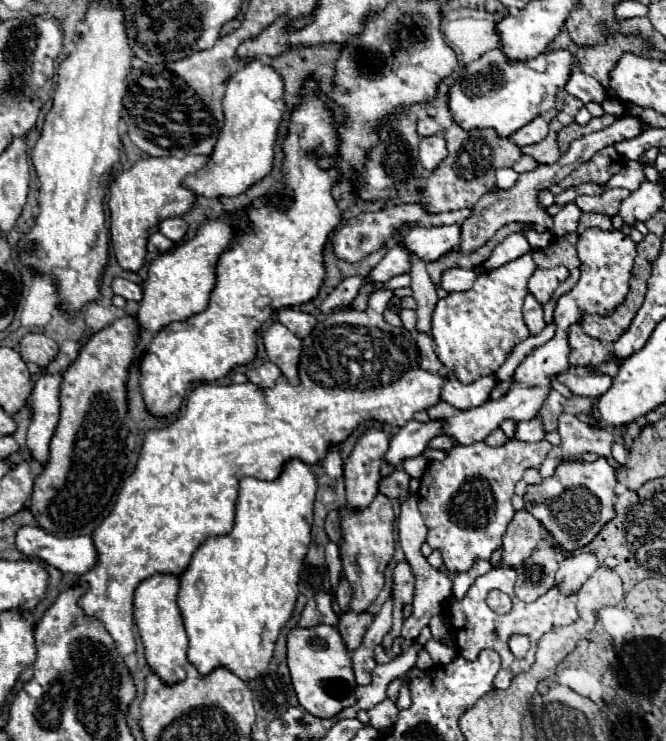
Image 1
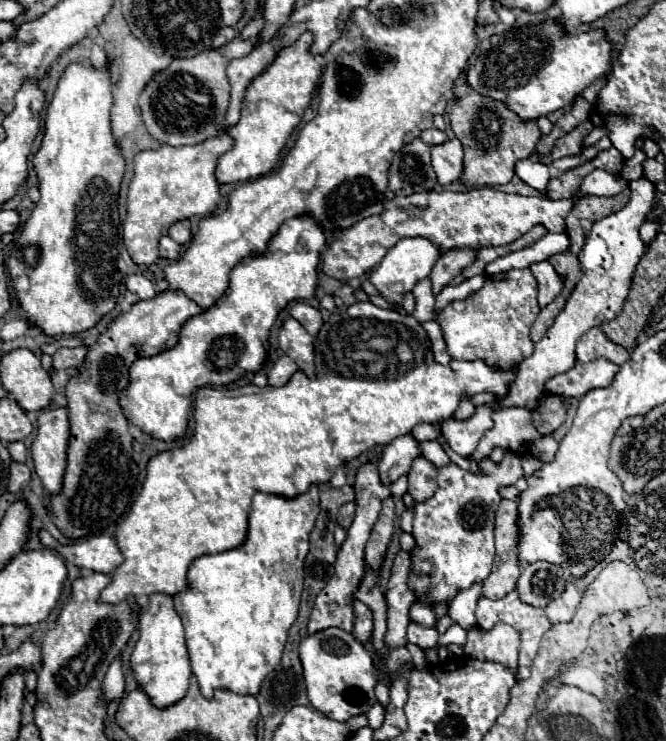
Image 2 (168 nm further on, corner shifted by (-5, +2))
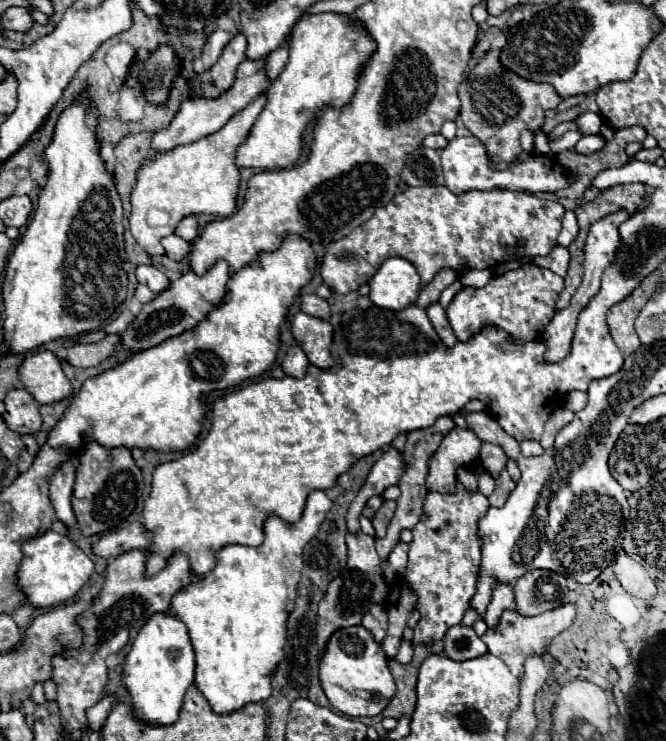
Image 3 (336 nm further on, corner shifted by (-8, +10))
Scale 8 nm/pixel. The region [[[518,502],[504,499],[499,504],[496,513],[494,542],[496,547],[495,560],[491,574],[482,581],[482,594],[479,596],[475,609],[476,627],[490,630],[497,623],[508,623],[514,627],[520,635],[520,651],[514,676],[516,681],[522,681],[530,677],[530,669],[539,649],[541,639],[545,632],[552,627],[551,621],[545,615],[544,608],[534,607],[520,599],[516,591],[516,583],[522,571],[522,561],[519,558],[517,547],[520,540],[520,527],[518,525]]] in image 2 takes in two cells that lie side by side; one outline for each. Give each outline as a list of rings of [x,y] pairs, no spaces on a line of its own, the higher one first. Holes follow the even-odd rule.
[[[504,499],[496,513],[494,542],[495,560],[491,574],[482,581],[482,596],[498,600],[516,590],[516,583],[522,571],[522,561],[517,547],[520,540],[518,525],[518,502]]]
[[[510,591],[503,599],[493,600],[488,597],[479,596],[478,603],[475,609],[476,627],[490,630],[497,623],[508,623],[511,627],[514,627],[520,635],[520,651],[518,654],[518,662],[514,676],[516,681],[522,681],[530,677],[530,669],[533,666],[533,660],[536,657],[536,653],[539,649],[541,639],[545,632],[552,627],[551,621],[548,620],[545,615],[544,608],[534,607],[529,605],[520,599],[518,591]]]

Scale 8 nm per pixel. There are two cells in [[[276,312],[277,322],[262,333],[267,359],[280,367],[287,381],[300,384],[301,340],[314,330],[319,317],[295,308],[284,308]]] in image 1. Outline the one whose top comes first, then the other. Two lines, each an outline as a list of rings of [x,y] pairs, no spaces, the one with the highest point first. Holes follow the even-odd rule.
[[[295,308],[277,310],[277,321],[280,321],[287,329],[292,331],[300,340],[304,340],[315,328],[318,315],[310,315]]]
[[[280,321],[272,324],[262,333],[267,359],[278,365],[282,376],[291,384],[300,384],[299,362],[301,361],[301,340]]]

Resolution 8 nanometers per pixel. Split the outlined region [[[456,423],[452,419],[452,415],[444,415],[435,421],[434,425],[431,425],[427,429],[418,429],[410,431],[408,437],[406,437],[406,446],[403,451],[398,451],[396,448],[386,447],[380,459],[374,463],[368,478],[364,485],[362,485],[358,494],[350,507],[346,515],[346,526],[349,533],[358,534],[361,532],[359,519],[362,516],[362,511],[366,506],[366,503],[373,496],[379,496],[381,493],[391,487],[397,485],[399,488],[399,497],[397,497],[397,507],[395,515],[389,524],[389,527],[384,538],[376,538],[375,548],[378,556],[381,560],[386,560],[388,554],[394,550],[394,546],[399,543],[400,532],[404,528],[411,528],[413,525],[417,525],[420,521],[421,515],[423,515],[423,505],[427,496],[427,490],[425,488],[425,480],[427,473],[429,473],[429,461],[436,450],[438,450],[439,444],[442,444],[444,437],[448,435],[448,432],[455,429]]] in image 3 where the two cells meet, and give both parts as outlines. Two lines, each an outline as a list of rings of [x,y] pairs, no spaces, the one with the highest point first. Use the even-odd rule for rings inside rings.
[[[444,415],[435,421],[434,425],[431,425],[427,429],[418,429],[410,431],[408,437],[406,437],[406,446],[402,453],[404,461],[404,473],[400,477],[397,486],[399,488],[399,497],[397,497],[397,507],[395,515],[389,524],[389,527],[384,538],[376,538],[375,548],[378,556],[381,560],[386,560],[388,554],[394,550],[394,546],[399,543],[400,532],[404,528],[411,528],[413,525],[417,525],[420,521],[421,515],[423,515],[423,505],[427,496],[427,490],[425,488],[425,480],[427,473],[429,473],[429,461],[436,450],[438,450],[439,444],[442,444],[444,437],[448,435],[448,432],[455,429],[456,423],[452,419],[452,415]]]
[[[386,447],[380,459],[374,463],[366,482],[350,504],[346,515],[346,526],[349,533],[361,532],[359,519],[366,503],[371,497],[381,495],[387,487],[397,485],[404,473],[404,468],[402,453],[396,448]]]

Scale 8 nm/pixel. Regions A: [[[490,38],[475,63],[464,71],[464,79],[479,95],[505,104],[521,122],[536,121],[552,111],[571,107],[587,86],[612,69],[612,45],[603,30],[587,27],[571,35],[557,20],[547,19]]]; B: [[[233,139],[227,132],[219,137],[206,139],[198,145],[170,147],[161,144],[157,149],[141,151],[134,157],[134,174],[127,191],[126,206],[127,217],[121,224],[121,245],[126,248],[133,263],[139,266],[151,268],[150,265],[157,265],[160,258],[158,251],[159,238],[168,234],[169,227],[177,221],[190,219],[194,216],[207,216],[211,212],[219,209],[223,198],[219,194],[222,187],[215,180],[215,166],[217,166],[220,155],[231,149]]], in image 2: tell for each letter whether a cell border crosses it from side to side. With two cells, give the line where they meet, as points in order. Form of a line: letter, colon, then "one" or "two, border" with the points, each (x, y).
A: one
B: one

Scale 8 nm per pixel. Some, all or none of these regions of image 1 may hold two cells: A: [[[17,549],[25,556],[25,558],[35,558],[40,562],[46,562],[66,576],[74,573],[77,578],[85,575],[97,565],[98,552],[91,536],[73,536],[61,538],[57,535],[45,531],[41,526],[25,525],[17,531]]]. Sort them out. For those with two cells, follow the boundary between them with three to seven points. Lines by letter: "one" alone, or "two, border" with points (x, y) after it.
A: one

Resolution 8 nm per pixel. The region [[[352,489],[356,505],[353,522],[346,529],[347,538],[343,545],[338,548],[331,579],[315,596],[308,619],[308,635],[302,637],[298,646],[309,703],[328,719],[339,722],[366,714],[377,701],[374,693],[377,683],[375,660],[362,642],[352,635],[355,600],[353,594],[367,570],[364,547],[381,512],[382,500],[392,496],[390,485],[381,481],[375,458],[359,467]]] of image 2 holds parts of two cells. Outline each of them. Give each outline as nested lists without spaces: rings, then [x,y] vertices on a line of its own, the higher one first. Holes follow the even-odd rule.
[[[375,458],[359,467],[352,489],[354,490],[354,502],[356,505],[355,516],[350,527],[346,529],[347,538],[343,545],[338,548],[333,575],[327,585],[323,587],[323,590],[315,596],[308,619],[308,634],[317,633],[331,627],[338,627],[338,629],[344,629],[344,631],[348,632],[352,632],[353,629],[353,605],[355,600],[353,594],[367,570],[364,560],[364,547],[381,512],[382,500],[392,496],[392,494],[390,485],[386,485],[381,481],[378,462]]]
[[[331,627],[308,634],[302,637],[298,654],[303,669],[307,699],[312,708],[320,711],[328,719],[345,722],[356,715],[366,714],[371,705],[376,703],[375,660],[352,632]]]

